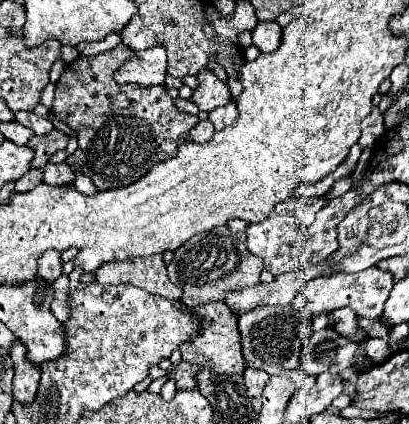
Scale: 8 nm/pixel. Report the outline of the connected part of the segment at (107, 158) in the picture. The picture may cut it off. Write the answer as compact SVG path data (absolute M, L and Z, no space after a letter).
M120 43L112 51L106 51L100 55L92 55L92 57L80 55L76 61L66 65L66 71L62 73L62 77L56 83L56 99L54 99L52 113L58 119L66 121L76 131L76 139L78 139L78 149L68 159L68 165L72 165L78 171L82 171L84 175L88 175L100 191L124 187L124 185L130 185L130 183L138 181L140 177L144 177L152 165L174 155L176 145L190 141L188 133L200 121L196 115L178 111L164 85L156 85L156 87L118 85L112 77L114 71L118 67L122 67L122 63L126 63L134 55L136 55L136 51L128 49L124 43Z

